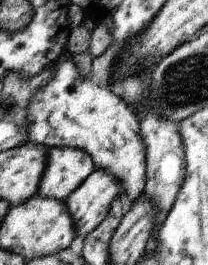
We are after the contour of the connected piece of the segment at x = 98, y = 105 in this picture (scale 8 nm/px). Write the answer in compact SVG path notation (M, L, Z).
M66 55L56 63L55 78L39 94L34 94L27 112L31 128L28 140L42 143L46 148L80 148L92 156L97 169L102 168L119 180L122 194L128 195L131 205L144 195L147 187L147 144L143 140L142 124L138 115L110 87L98 83L92 77L82 77L72 57Z

